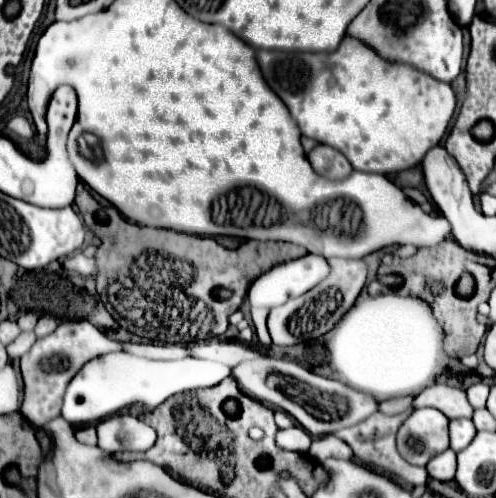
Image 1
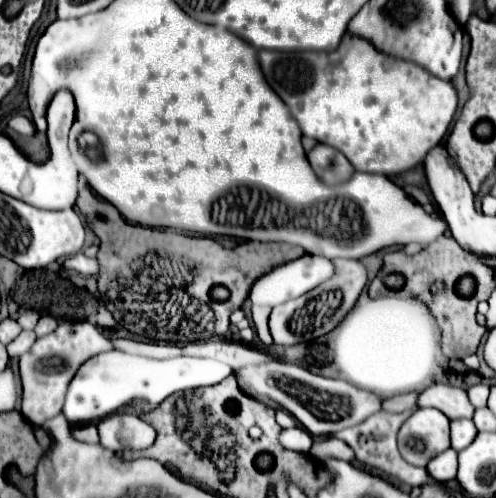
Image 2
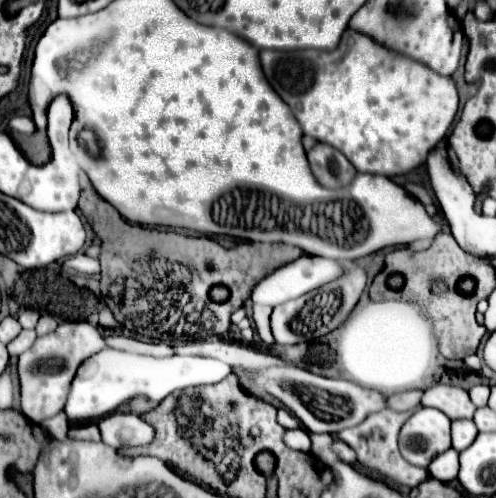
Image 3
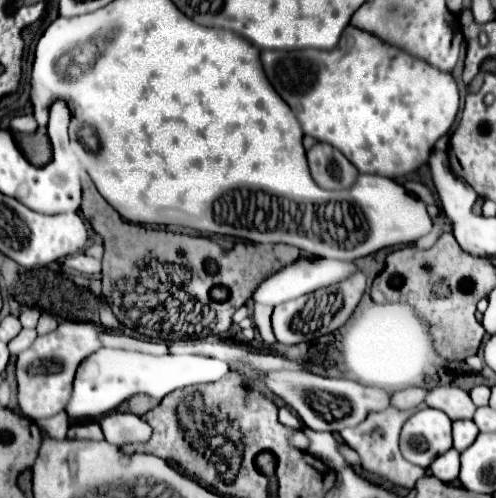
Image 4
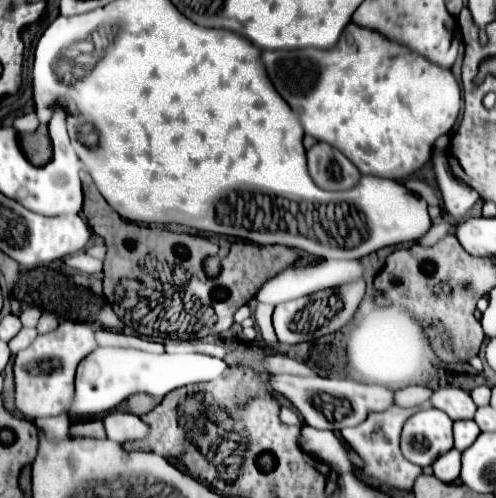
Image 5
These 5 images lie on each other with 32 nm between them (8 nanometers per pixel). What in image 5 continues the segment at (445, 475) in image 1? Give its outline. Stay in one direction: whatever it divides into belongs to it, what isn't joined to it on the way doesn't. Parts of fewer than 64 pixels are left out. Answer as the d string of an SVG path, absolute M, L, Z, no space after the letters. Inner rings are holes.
M452 448L450 452L442 454L434 464L432 464L434 476L442 482L454 482L460 474L460 452Z

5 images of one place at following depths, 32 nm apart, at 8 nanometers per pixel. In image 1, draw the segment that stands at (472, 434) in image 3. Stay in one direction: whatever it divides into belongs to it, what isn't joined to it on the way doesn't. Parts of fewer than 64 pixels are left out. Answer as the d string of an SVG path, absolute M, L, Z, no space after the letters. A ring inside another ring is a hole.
M468 418L450 420L450 448L454 452L460 452L462 448L466 448L474 436L476 436L476 428L472 420Z

